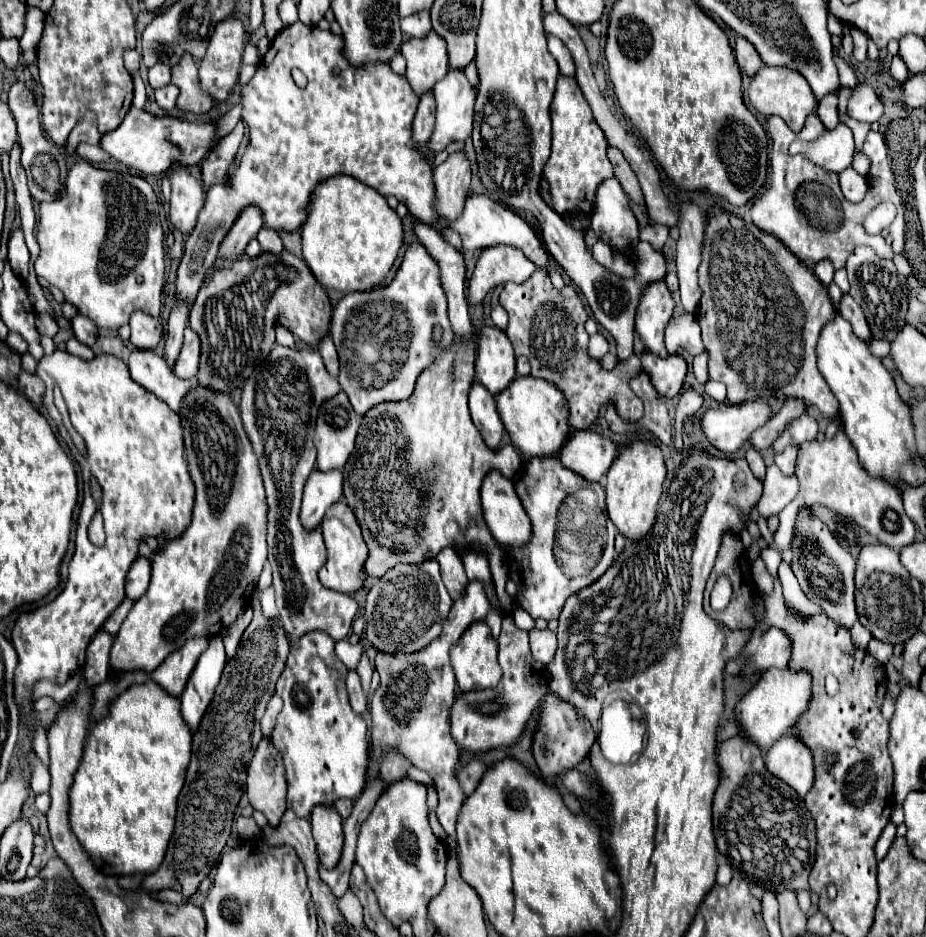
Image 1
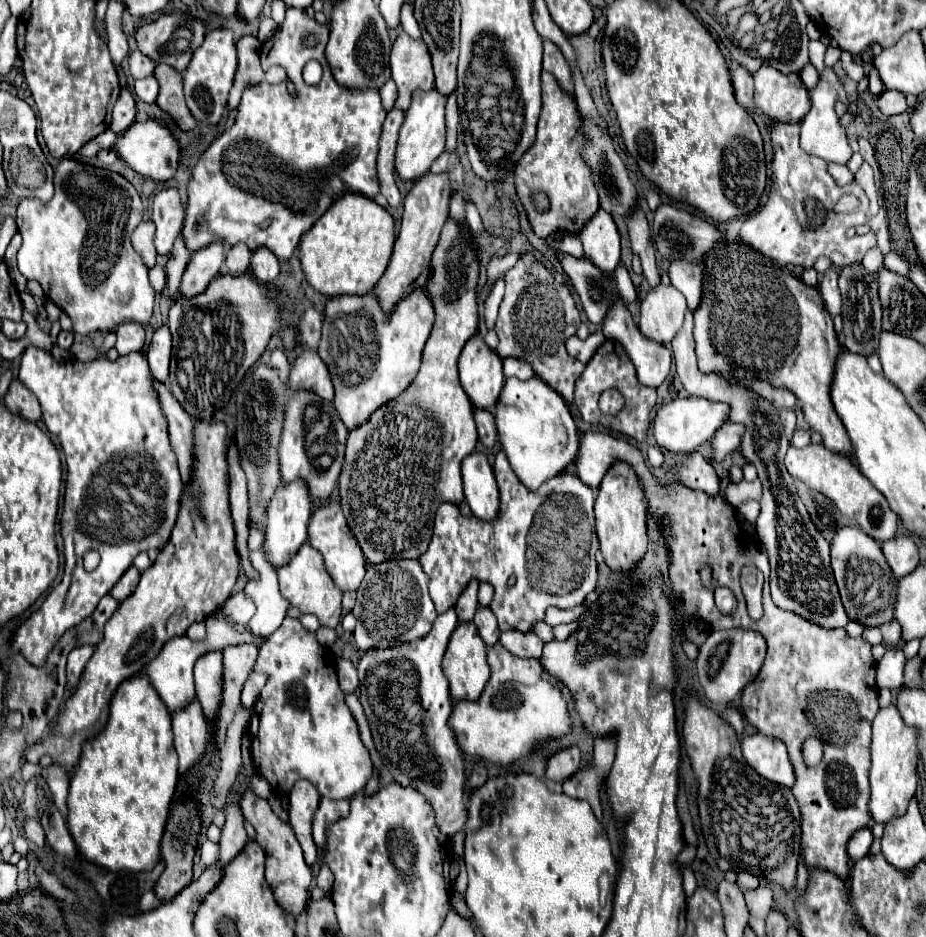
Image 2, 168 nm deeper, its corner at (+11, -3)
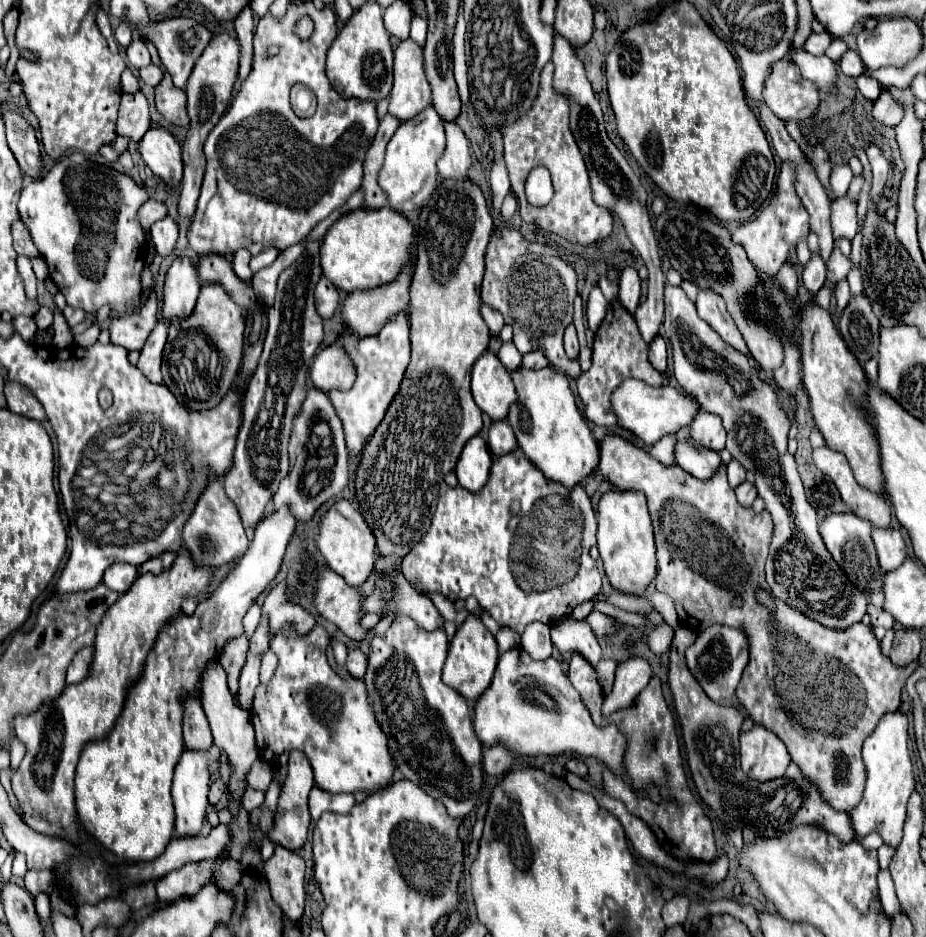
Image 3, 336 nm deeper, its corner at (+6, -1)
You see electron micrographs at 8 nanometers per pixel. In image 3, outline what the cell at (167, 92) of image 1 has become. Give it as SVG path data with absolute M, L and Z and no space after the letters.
M150 64L146 68L140 70L140 78L150 84L150 86L156 86L160 80L162 80L162 70L156 66L156 64Z

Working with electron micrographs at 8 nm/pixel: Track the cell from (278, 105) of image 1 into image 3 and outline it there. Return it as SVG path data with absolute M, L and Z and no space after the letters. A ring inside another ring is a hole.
M290 4L290 8L286 10L286 16L282 16L282 20L274 20L274 16L266 14L260 18L258 26L256 26L256 34L254 34L254 62L252 62L252 70L248 74L246 80L242 80L240 84L240 90L236 94L236 98L232 100L230 108L226 110L226 114L222 116L222 120L210 130L210 136L204 144L204 154L206 154L206 174L204 174L204 182L202 182L202 192L200 192L200 198L198 198L198 204L196 204L196 212L192 216L192 222L188 226L188 240L191 248L198 255L207 254L220 254L230 256L234 254L236 250L240 248L248 248L252 254L258 254L262 252L264 248L276 248L276 250L286 250L288 246L294 246L298 242L302 242L310 232L312 228L324 220L326 216L330 216L334 210L338 210L356 190L358 186L362 184L362 160L364 160L364 154L366 150L370 148L370 142L374 140L374 134L378 130L378 118L376 118L376 106L368 100L358 100L358 98L342 98L328 82L326 78L326 52L328 48L332 46L336 34L338 34L338 26L336 26L336 16L334 12L326 6L324 10L316 10L312 6L312 12L314 12L314 34L308 38L308 40L302 40L298 38L296 34L296 24L298 20L302 18L302 10L298 4ZM268 46L278 46L280 52L272 58L264 58L264 52ZM296 82L302 82L306 84L310 90L314 90L316 98L318 98L318 106L316 106L316 112L310 116L310 118L298 118L290 106L290 88L296 84ZM228 178L236 178L236 186L228 180ZM258 196L266 196L266 200L258 198Z

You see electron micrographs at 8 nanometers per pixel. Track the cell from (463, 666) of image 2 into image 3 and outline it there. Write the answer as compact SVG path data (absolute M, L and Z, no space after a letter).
M470 614L464 620L464 624L456 630L456 634L450 642L448 660L442 670L442 682L446 686L454 688L458 694L462 694L466 700L474 702L490 686L490 680L496 670L496 662L498 662L498 648L496 648L494 634L476 616Z

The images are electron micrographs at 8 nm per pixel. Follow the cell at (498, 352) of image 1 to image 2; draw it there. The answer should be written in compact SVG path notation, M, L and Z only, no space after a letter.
M473 336L459 358L459 378L475 408L491 410L503 388L503 362L483 338Z

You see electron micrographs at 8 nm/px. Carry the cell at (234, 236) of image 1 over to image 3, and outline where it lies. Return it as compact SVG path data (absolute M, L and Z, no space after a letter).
M178 258L166 272L164 296L162 296L162 318L188 318L194 310L200 292L200 280L196 266L188 258Z

